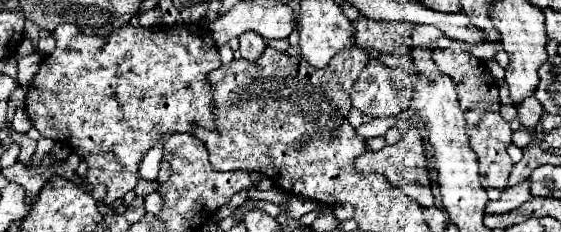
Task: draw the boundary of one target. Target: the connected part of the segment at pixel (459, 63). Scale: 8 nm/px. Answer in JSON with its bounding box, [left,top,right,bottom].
[432,49,512,189]

